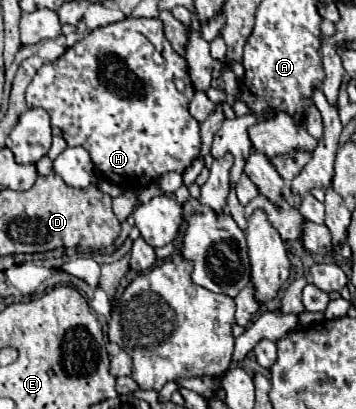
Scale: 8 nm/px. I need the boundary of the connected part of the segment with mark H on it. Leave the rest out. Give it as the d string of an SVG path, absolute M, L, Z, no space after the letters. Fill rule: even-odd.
M134 17L84 35L58 61L42 65L26 89L26 105L30 109L44 109L50 115L50 123L62 129L68 147L84 147L92 157L96 173L122 189L146 187L168 171L184 173L200 157L200 123L188 113L192 97L194 87L186 71L186 61L162 35L162 23L158 19ZM176 81L184 83L182 91L176 87Z

